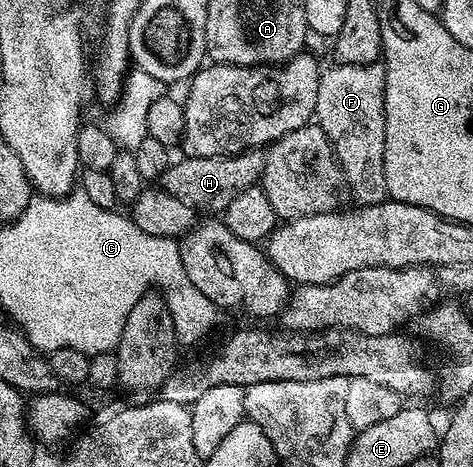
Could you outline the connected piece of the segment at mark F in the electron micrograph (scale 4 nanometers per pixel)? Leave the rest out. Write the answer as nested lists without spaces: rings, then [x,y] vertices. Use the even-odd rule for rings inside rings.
[[[335,62],[321,72],[316,89],[316,109],[314,119],[316,126],[324,129],[328,141],[332,145],[334,155],[342,170],[345,186],[350,187],[350,195],[355,204],[371,207],[377,203],[385,203],[388,199],[386,178],[384,177],[384,81],[386,69],[381,62],[365,63],[364,65],[348,65]]]

